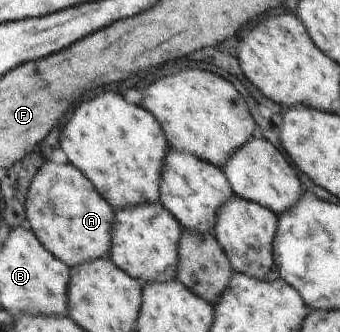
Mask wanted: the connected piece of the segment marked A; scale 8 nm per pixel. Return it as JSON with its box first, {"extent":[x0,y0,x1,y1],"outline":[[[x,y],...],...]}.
{"extent":[25,162,115,268],"outline":[[[45,162],[37,176],[31,182],[29,196],[25,201],[26,218],[31,223],[31,230],[37,240],[55,258],[63,261],[69,268],[102,259],[110,254],[112,245],[112,228],[114,227],[115,210],[93,186],[93,183],[71,163],[58,164]]]}

